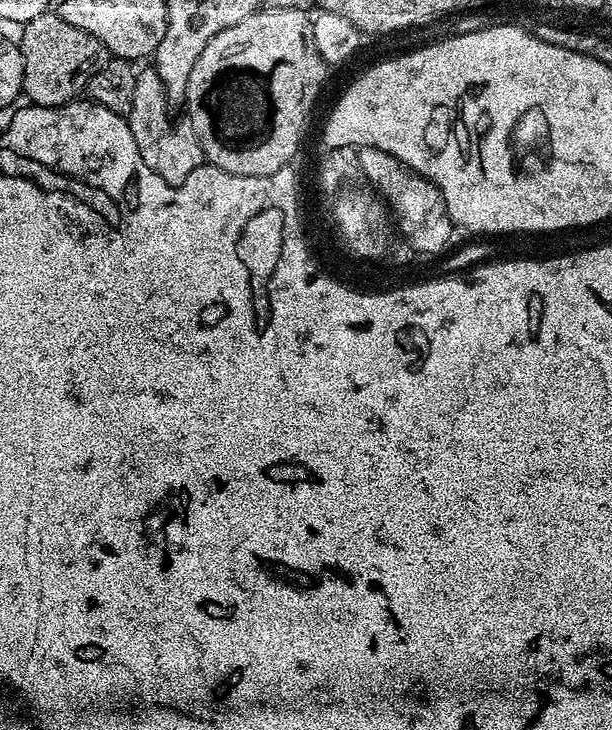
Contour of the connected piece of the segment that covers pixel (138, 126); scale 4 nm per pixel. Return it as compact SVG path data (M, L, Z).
M148 66L148 69L145 72L141 71L136 78L134 102L130 102L130 110L126 117L130 126L130 134L134 134L134 143L138 146L138 154L142 154L142 162L146 162L146 166L150 166L150 170L154 170L158 178L166 178L166 182L171 184L180 184L186 178L186 174L194 174L194 170L198 170L198 166L202 166L206 161L202 146L196 135L192 133L191 127L175 128L168 109L170 109L170 103L168 95L164 93L162 78L158 78L155 67Z

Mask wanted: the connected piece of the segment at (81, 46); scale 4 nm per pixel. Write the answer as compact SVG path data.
M56 10L30 18L30 22L24 25L19 46L24 63L22 92L38 108L57 108L77 99L87 89L90 78L94 78L94 74L98 74L110 59L108 48L102 46L94 34L70 26L70 22L66 22Z

